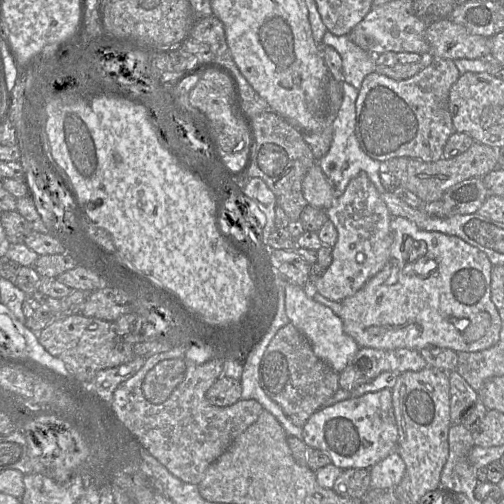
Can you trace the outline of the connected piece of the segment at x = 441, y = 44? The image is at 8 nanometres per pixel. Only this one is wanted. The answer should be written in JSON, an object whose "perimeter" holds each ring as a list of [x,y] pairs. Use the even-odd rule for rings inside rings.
{"perimeter":[[[446,18],[427,26],[425,38],[429,44],[431,58],[478,59],[489,57],[491,38],[474,35],[463,26]]]}

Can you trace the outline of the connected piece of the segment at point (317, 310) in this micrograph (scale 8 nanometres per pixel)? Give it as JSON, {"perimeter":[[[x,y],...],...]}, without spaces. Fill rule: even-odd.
{"perimeter":[[[286,282],[285,310],[290,322],[310,342],[314,354],[335,372],[342,372],[359,351],[356,341],[345,333],[341,318],[329,307],[308,297],[303,287]]]}

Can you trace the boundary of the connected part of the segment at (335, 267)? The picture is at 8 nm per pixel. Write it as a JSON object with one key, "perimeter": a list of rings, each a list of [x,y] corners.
{"perimeter":[[[360,172],[327,210],[327,216],[335,225],[338,238],[332,247],[332,263],[318,279],[316,288],[325,298],[341,302],[358,292],[386,265],[393,242],[392,215],[367,174]]]}

